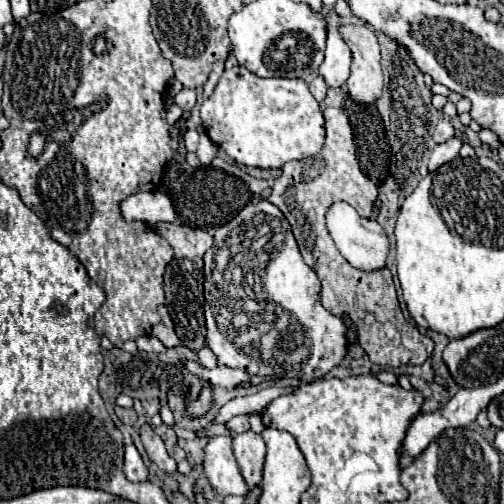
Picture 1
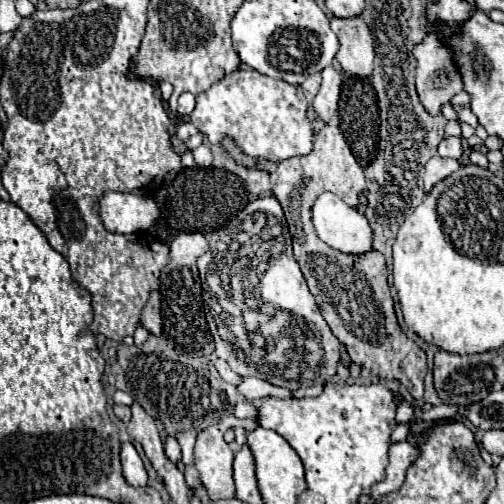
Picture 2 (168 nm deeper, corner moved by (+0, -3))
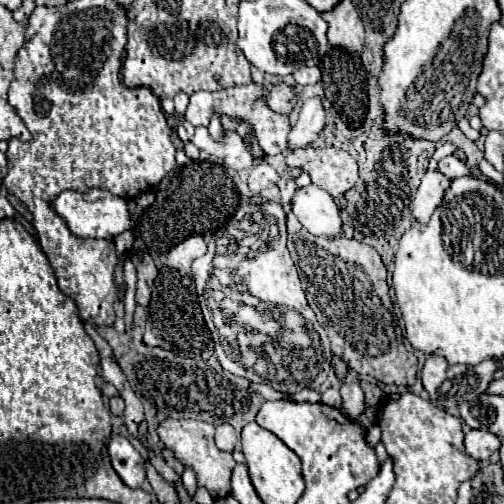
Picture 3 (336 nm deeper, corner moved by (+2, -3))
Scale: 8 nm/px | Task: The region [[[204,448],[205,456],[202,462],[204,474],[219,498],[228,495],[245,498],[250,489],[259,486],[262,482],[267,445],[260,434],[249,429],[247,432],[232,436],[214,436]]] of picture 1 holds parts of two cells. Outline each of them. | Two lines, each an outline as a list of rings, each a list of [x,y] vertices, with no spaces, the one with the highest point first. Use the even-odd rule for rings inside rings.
[[[251,429],[232,435],[232,450],[247,487],[252,489],[259,486],[267,454],[263,437]]]
[[[214,436],[204,448],[204,474],[217,496],[224,498],[235,495],[245,498],[250,489],[237,465],[232,450],[232,436]]]

